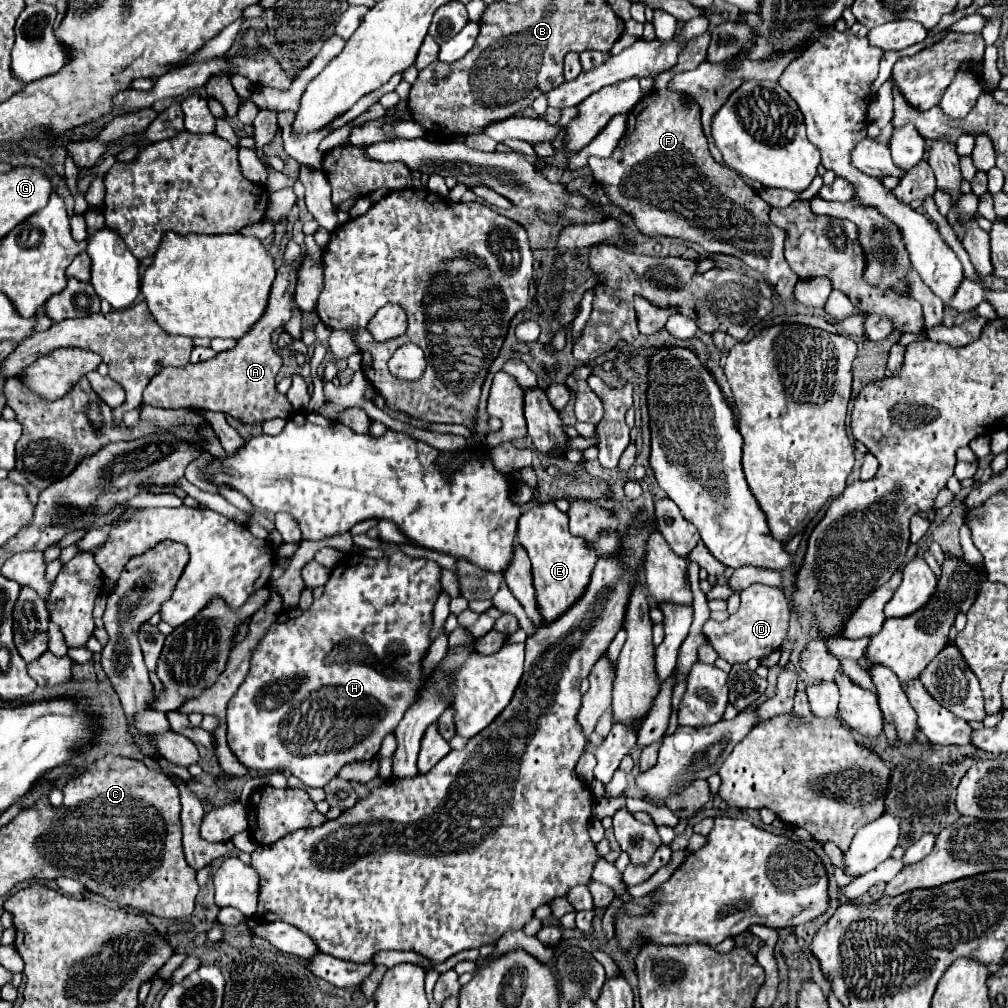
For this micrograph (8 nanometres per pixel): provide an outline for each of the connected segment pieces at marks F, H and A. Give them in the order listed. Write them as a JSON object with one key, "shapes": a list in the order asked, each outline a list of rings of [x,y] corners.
{"shapes":[[[[708,32],[700,36],[700,40],[692,40],[692,44],[688,44],[684,56],[680,56],[676,66],[656,76],[654,90],[646,94],[636,104],[636,108],[632,108],[632,112],[628,114],[626,134],[622,136],[614,154],[610,158],[590,158],[588,164],[594,170],[594,178],[602,184],[610,200],[634,216],[640,232],[648,236],[656,236],[656,234],[676,236],[700,244],[710,254],[734,256],[746,262],[752,270],[756,270],[762,276],[762,280],[766,280],[786,304],[796,304],[794,286],[798,282],[798,276],[792,272],[792,268],[784,258],[786,232],[770,222],[768,218],[770,206],[744,182],[744,178],[712,158],[708,150],[708,138],[700,122],[700,112],[702,112],[700,104],[692,96],[668,88],[674,76],[694,70],[706,60],[708,44],[710,44]]],[[[396,544],[386,546],[386,558],[374,560],[362,554],[346,554],[336,568],[330,574],[328,584],[324,586],[324,594],[314,600],[314,606],[308,610],[286,610],[284,614],[278,616],[276,624],[266,632],[262,642],[252,654],[250,662],[250,672],[246,674],[246,680],[240,684],[238,692],[232,696],[228,702],[228,746],[234,752],[234,756],[248,768],[258,770],[258,772],[290,772],[296,778],[304,782],[304,786],[326,786],[342,766],[360,762],[360,760],[372,760],[386,734],[394,732],[400,720],[404,718],[406,710],[420,700],[422,692],[428,688],[430,678],[424,676],[424,658],[430,648],[430,632],[432,632],[432,608],[434,602],[440,594],[440,566],[430,560],[422,558],[408,558],[404,556]]],[[[294,240],[288,242],[284,254],[284,266],[276,274],[262,318],[240,340],[236,340],[236,346],[218,352],[212,360],[206,362],[188,364],[184,368],[164,368],[148,382],[142,404],[158,408],[200,408],[224,412],[242,422],[292,416],[288,398],[276,390],[276,376],[282,366],[282,359],[270,344],[270,334],[290,320],[290,298],[296,288],[296,272],[302,264],[300,246]]]]}

